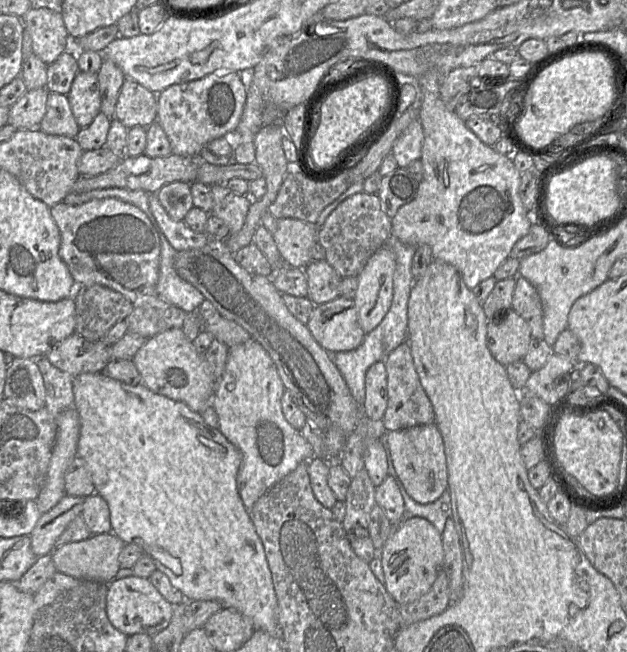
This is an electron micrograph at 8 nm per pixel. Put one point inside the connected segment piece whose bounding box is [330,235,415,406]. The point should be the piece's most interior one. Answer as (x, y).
(392, 331)

